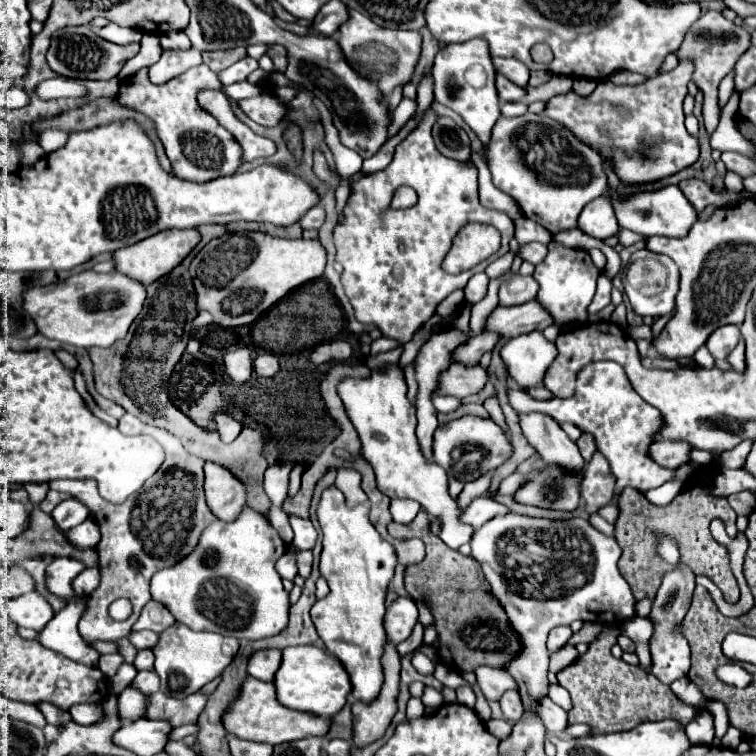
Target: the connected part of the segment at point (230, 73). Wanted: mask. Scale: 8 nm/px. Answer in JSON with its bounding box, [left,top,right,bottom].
[217,56,259,86]

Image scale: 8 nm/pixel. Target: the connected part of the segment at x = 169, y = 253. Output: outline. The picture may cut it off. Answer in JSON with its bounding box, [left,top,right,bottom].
[115,228,201,284]

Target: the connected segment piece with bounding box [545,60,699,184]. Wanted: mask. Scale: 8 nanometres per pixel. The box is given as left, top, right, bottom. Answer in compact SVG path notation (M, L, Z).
M683 60L675 70L647 78L639 86L617 86L605 80L597 84L589 98L575 92L553 96L545 114L597 148L603 158L611 158L623 184L653 182L691 166L699 158L699 142L683 126L683 100L691 70L691 62Z

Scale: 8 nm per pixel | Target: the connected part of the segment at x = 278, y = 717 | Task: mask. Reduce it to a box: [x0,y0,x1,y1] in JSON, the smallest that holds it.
[223,678,331,744]

